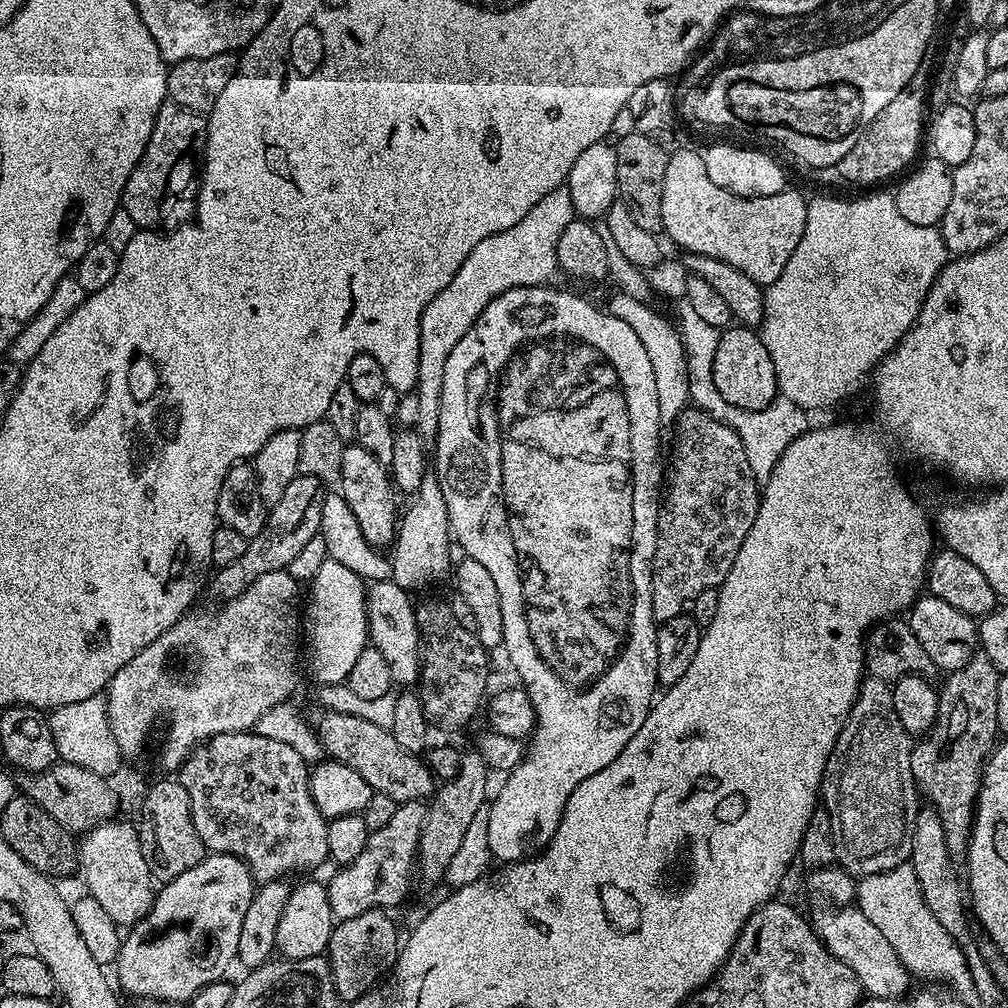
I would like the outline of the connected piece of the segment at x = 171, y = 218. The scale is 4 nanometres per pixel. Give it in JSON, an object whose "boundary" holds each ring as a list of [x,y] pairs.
{"boundary":[[[171,102],[161,106],[158,118],[154,118],[154,130],[150,130],[150,142],[146,142],[146,150],[138,166],[134,166],[120,199],[126,214],[134,218],[137,229],[167,234],[184,227],[195,217],[194,181],[206,141],[208,122],[201,113]]]}

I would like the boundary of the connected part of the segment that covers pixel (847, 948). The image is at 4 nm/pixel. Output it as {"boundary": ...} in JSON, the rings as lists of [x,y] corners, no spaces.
{"boundary":[[[824,906],[821,909],[814,916],[816,932],[830,954],[834,954],[839,960],[846,962],[850,970],[854,970],[861,989],[869,997],[878,1000],[901,999],[909,991],[908,967],[904,965],[902,958],[898,958],[898,954],[894,954],[894,946],[890,946],[890,941],[874,927],[874,922],[870,922],[870,918],[866,918],[866,914],[862,914],[855,906]]]}

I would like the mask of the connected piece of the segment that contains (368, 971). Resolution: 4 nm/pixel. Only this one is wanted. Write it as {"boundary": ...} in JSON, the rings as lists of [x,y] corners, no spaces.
{"boundary":[[[371,908],[366,914],[358,914],[358,918],[339,921],[332,930],[332,942],[326,959],[332,965],[332,977],[336,994],[341,1001],[351,1002],[362,998],[367,992],[371,992],[391,973],[396,957],[402,947],[402,936],[396,933],[396,924],[391,920],[389,913],[383,908]]]}

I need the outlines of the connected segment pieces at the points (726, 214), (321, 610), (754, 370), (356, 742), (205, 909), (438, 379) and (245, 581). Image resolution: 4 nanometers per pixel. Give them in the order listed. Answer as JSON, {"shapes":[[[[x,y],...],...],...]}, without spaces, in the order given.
{"shapes":[[[[679,148],[669,155],[666,182],[662,182],[662,222],[666,236],[674,243],[681,244],[685,253],[697,252],[718,258],[734,266],[734,270],[742,270],[742,274],[746,274],[746,278],[750,278],[755,284],[773,284],[778,274],[786,270],[786,262],[790,262],[790,254],[794,254],[794,246],[798,246],[802,230],[806,230],[806,196],[791,190],[771,194],[770,197],[735,196],[729,189],[714,186],[710,182],[704,157],[699,151],[696,153],[692,148]]],[[[332,559],[322,562],[310,582],[312,605],[306,608],[306,656],[312,659],[317,685],[345,683],[358,654],[369,647],[366,584],[349,567]]],[[[729,326],[721,331],[713,374],[714,385],[722,398],[744,411],[761,411],[763,407],[770,406],[778,395],[774,362],[770,362],[770,354],[766,354],[766,346],[760,341],[759,335],[748,326]]],[[[331,710],[323,713],[320,721],[315,721],[314,731],[320,738],[321,749],[328,752],[337,764],[350,766],[356,775],[361,776],[372,787],[373,792],[390,794],[397,805],[411,800],[427,801],[435,793],[438,784],[427,763],[419,755],[402,750],[394,742],[389,729],[378,726],[366,718],[354,714],[342,714]]],[[[205,855],[186,874],[167,881],[164,888],[155,893],[152,909],[147,916],[123,937],[120,953],[114,961],[114,980],[121,993],[129,992],[140,1000],[168,1000],[173,1006],[191,1001],[207,984],[215,984],[232,960],[237,959],[238,938],[242,934],[242,918],[246,918],[246,906],[250,906],[254,881],[244,862],[237,856]]],[[[567,186],[558,190],[550,190],[522,222],[510,226],[510,230],[502,230],[498,234],[490,234],[470,250],[470,258],[458,266],[458,274],[450,278],[450,286],[442,290],[428,303],[420,319],[420,346],[418,348],[418,378],[414,395],[418,402],[418,418],[414,428],[422,439],[423,448],[430,452],[437,442],[438,422],[442,410],[442,378],[446,374],[446,358],[450,358],[450,350],[466,338],[466,330],[478,322],[482,310],[494,302],[506,290],[515,288],[538,288],[549,283],[552,275],[557,275],[558,238],[562,238],[562,230],[577,219],[573,199]]],[[[296,476],[290,486],[286,486],[286,491],[282,493],[282,502],[271,505],[268,509],[268,521],[262,530],[248,542],[246,554],[238,558],[238,562],[230,562],[230,566],[219,569],[211,577],[210,588],[216,596],[221,596],[221,601],[233,600],[238,594],[242,594],[262,574],[271,572],[282,572],[288,569],[290,562],[314,538],[320,531],[319,519],[322,518],[322,504],[325,493],[322,489],[322,481],[313,476]]]]}

